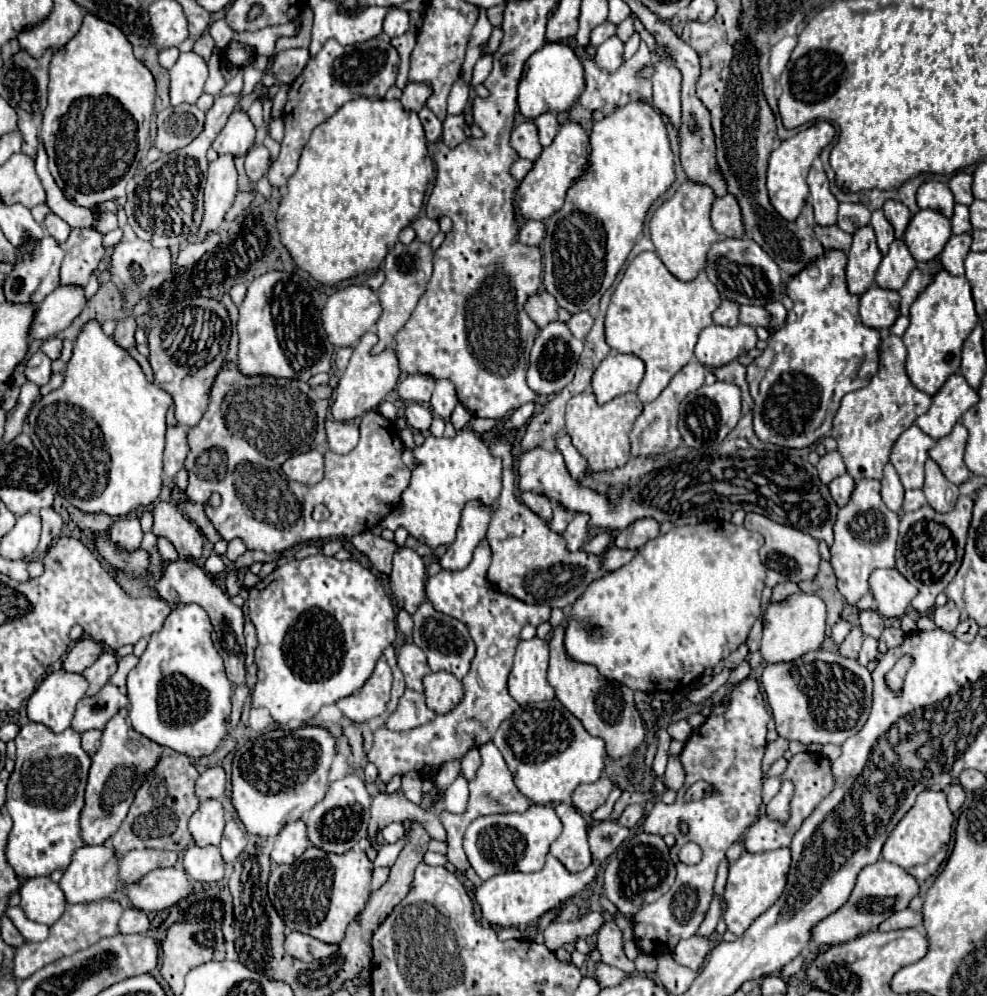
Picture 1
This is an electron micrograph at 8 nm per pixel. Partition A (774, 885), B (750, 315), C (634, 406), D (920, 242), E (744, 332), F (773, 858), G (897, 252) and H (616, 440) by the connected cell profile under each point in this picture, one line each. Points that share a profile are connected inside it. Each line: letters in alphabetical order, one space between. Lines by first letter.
A F
B
C H
D
E
G

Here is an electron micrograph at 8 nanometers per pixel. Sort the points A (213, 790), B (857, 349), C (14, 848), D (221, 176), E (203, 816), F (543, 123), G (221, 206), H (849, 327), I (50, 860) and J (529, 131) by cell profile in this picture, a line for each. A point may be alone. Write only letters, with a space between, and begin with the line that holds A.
A
B H
C I
D G
E
F
J

